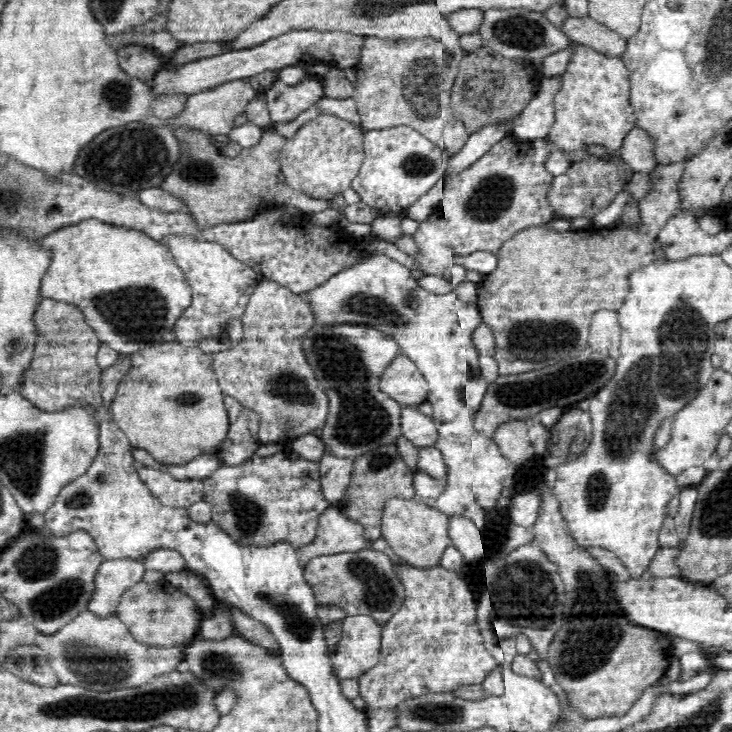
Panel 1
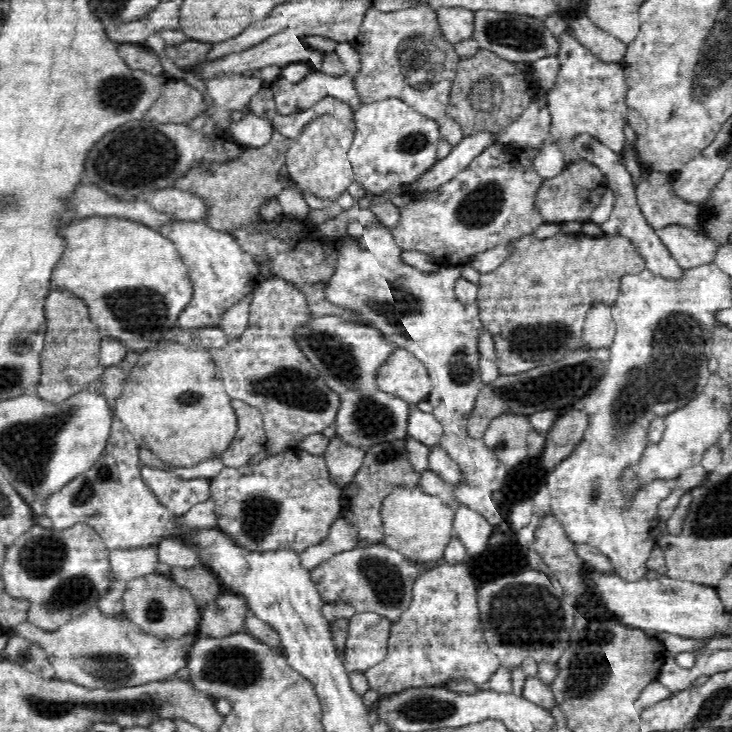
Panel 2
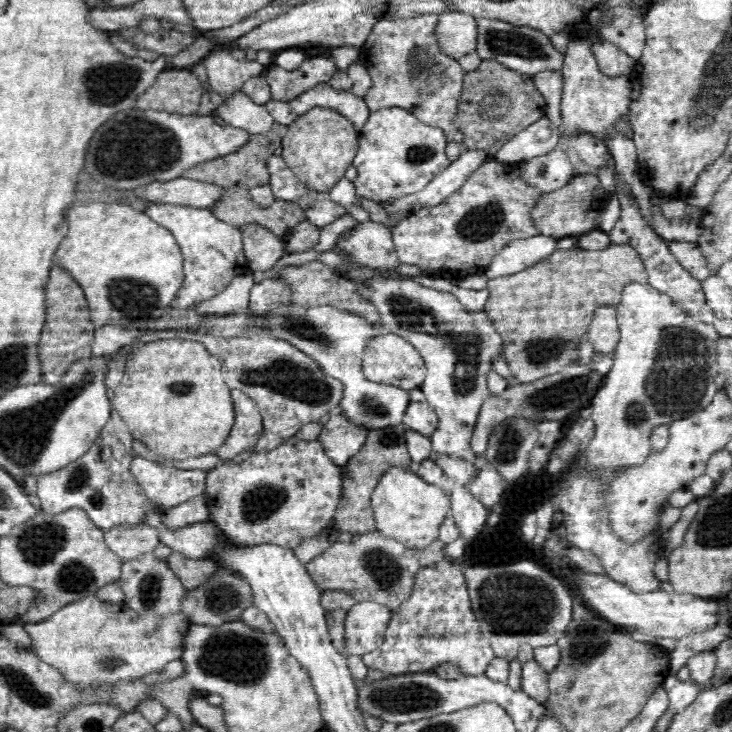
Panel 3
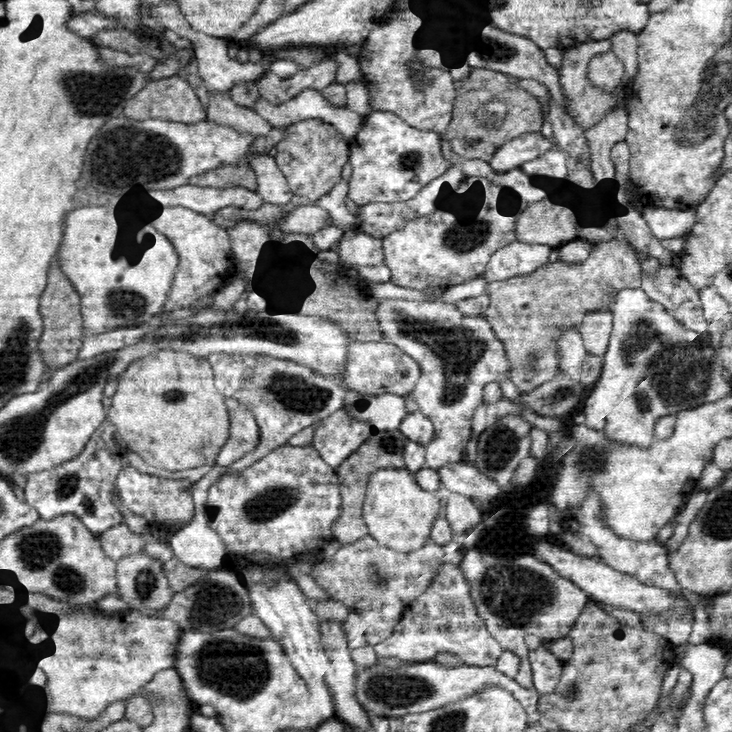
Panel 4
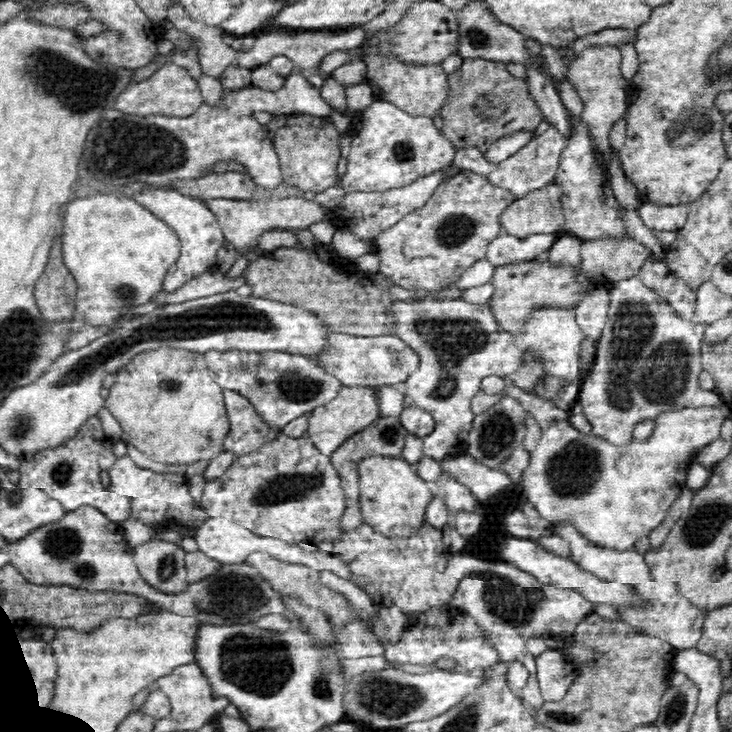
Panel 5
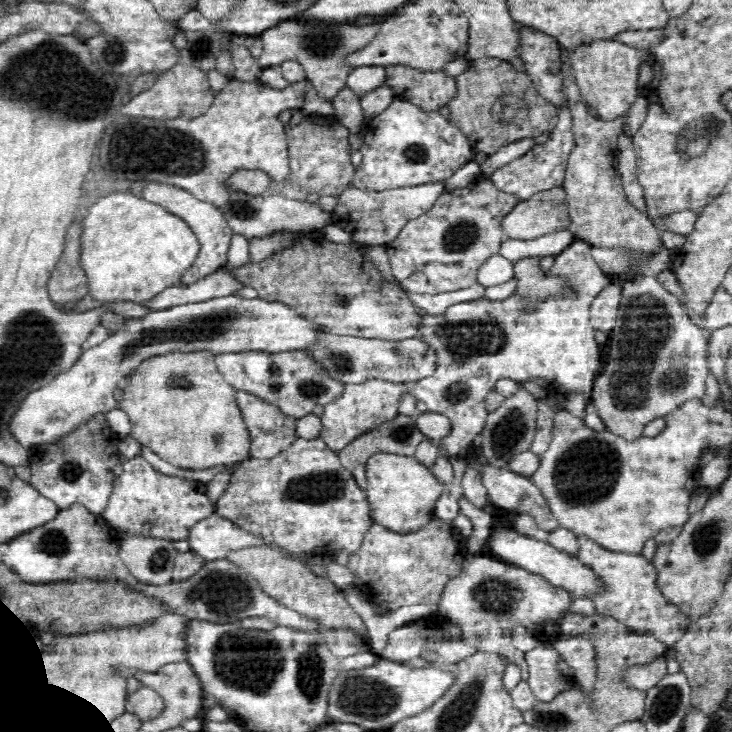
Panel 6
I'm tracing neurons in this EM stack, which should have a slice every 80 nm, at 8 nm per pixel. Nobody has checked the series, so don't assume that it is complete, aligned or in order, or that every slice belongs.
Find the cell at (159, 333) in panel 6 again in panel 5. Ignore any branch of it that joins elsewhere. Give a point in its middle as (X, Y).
(45, 415)

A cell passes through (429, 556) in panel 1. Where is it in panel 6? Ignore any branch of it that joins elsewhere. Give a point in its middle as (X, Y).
(403, 494)

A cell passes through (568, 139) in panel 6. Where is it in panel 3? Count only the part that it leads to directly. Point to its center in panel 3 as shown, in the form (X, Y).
(547, 174)

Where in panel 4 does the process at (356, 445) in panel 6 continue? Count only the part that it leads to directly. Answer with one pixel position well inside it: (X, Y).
(385, 449)

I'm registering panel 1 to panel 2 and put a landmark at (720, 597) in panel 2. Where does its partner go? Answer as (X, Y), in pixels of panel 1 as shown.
(725, 595)

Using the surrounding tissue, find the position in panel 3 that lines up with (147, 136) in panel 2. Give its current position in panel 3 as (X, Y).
(141, 125)

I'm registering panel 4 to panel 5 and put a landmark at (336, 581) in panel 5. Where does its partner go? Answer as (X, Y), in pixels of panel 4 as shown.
(317, 587)

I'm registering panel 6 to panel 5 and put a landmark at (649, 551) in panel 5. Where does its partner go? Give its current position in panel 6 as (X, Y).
(661, 552)

